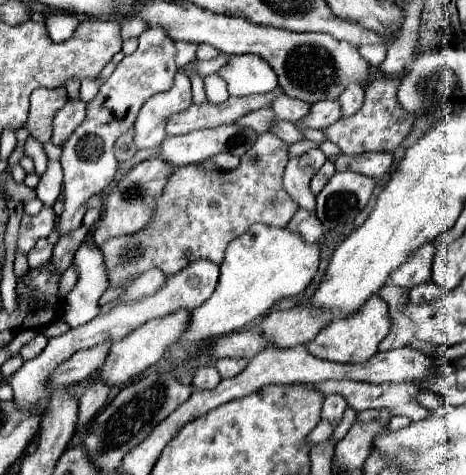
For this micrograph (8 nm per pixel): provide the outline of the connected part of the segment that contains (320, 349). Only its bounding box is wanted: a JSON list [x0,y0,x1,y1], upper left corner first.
[306,295,390,363]

